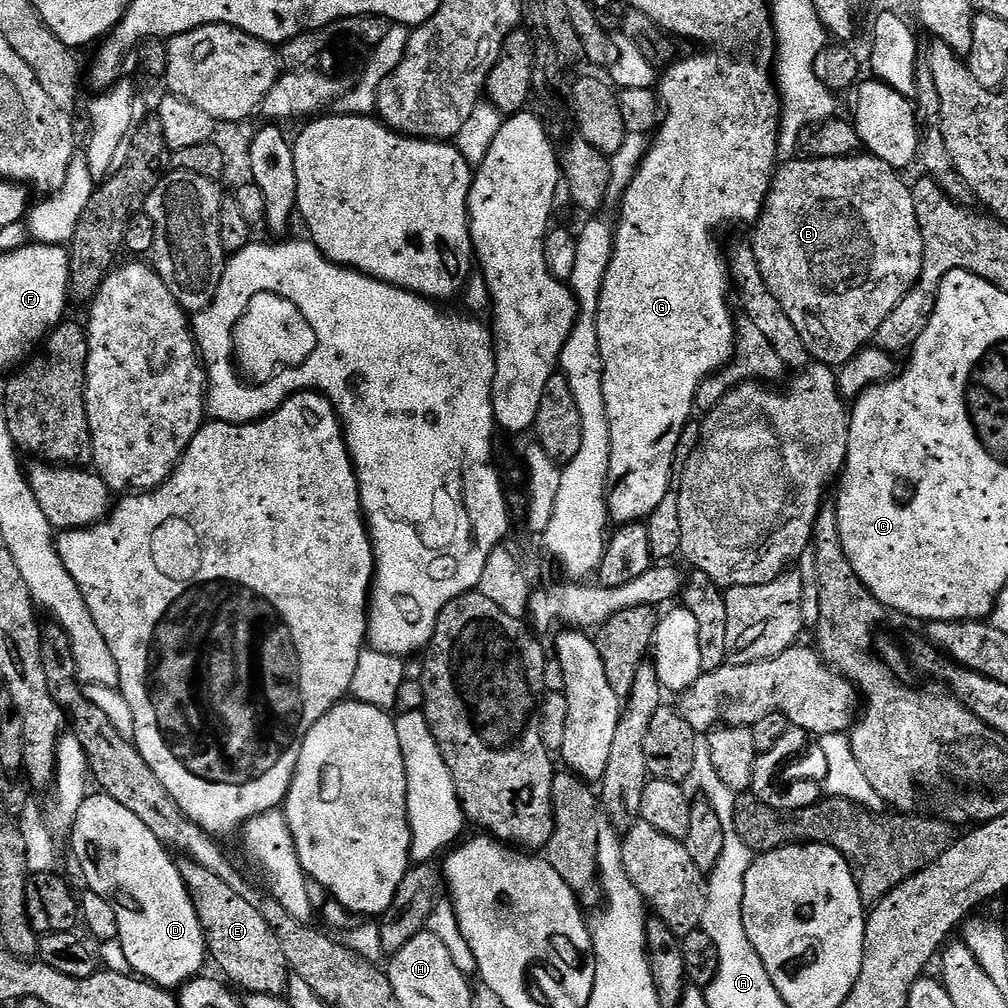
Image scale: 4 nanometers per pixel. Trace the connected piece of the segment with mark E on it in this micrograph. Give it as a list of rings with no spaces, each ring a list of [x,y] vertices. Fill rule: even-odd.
[[[184,858],[178,867],[200,919],[211,963],[216,963],[224,971],[223,979],[237,989],[245,988],[243,991],[248,994],[283,997],[288,991],[288,959],[286,954],[282,954],[282,946],[266,918],[262,918],[246,898],[234,894],[218,874],[210,874],[206,866],[198,866],[198,862]]]

